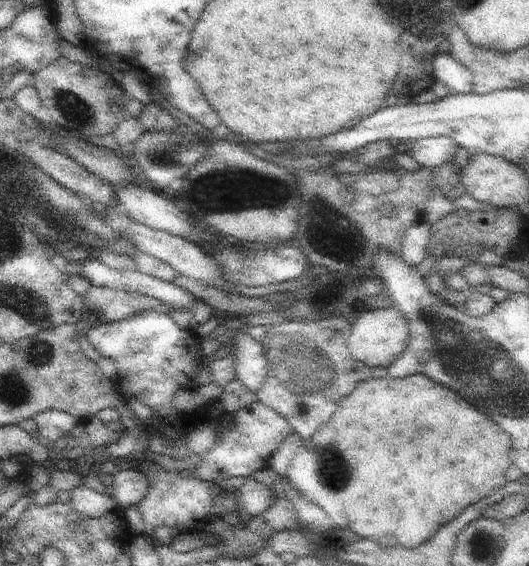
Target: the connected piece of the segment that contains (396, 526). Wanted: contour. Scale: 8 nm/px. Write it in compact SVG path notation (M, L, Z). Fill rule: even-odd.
M416 373L403 379L393 379L388 375L377 379L370 377L368 380L359 382L358 386L339 402L330 422L326 423L312 438L316 450L307 452L301 446L297 449L296 456L292 459L286 473L288 481L299 490L299 493L317 502L318 506L330 515L337 527L349 528L358 533L362 539L373 540L386 548L399 546L415 549L422 546L426 541L434 538L445 524L460 516L470 505L485 499L509 483L506 471L512 466L510 436L498 424L494 424L488 416L484 416L466 400L462 400L456 392L444 388L442 384L436 384L434 380L430 380L429 376L423 374Z

